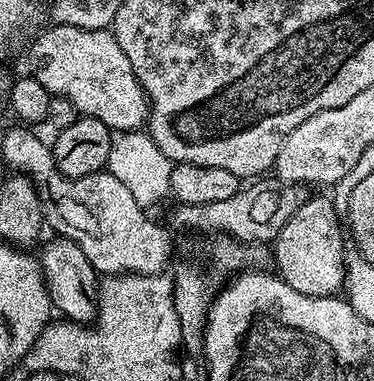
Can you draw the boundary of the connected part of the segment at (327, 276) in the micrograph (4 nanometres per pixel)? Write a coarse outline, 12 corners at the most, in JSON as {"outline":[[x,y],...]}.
{"outline":[[309,195],[274,241],[298,294],[344,288],[336,205]]}

